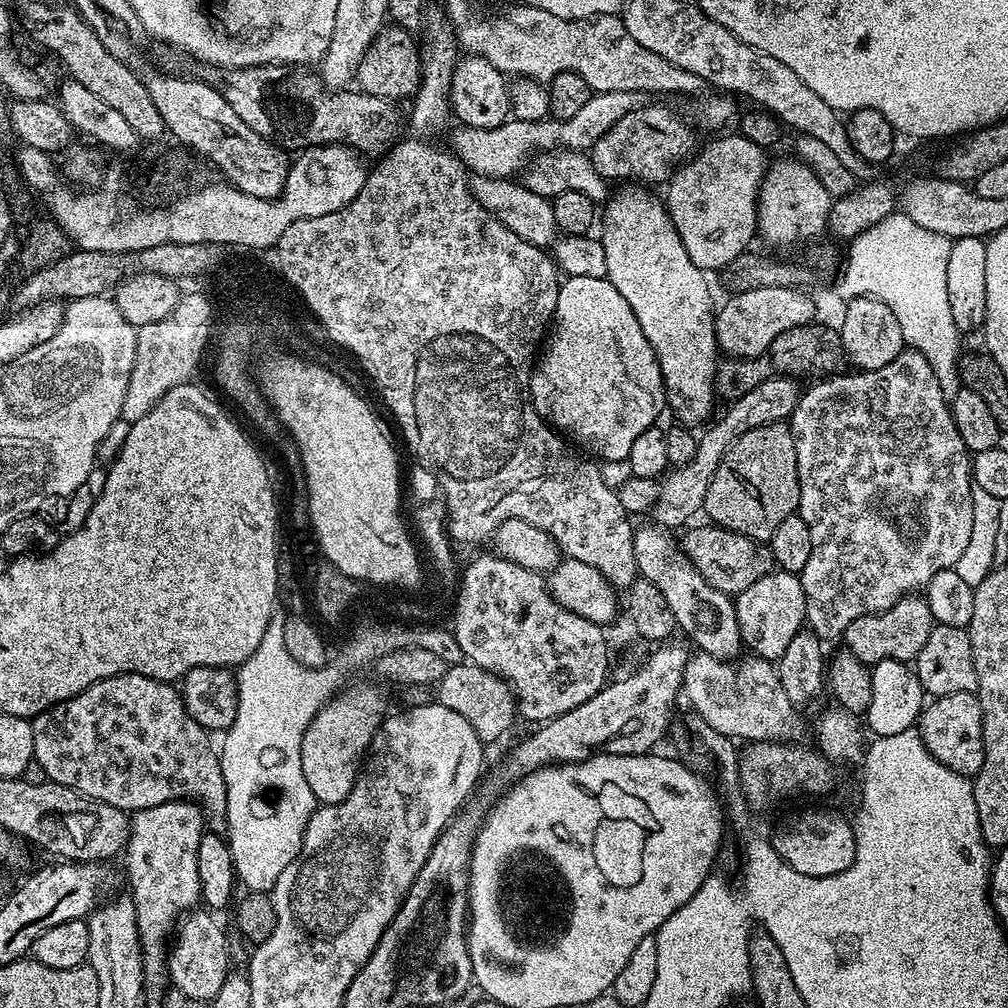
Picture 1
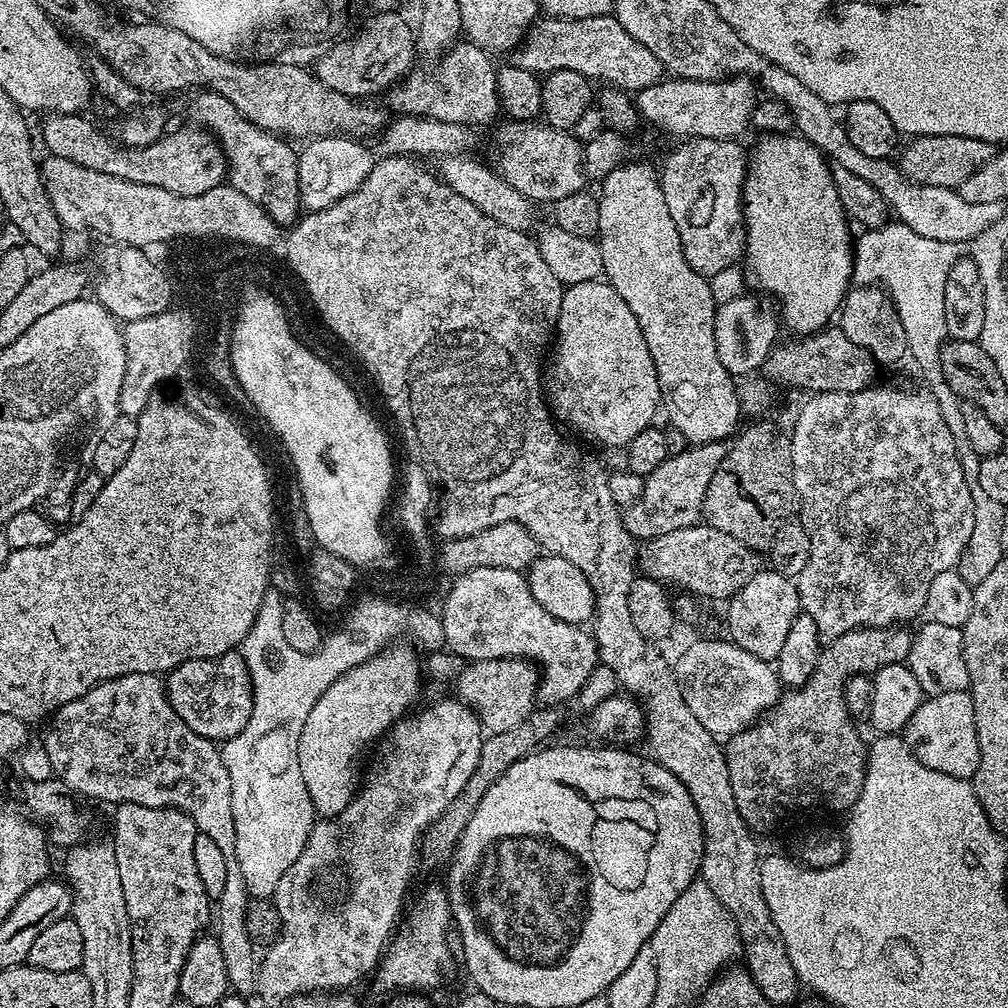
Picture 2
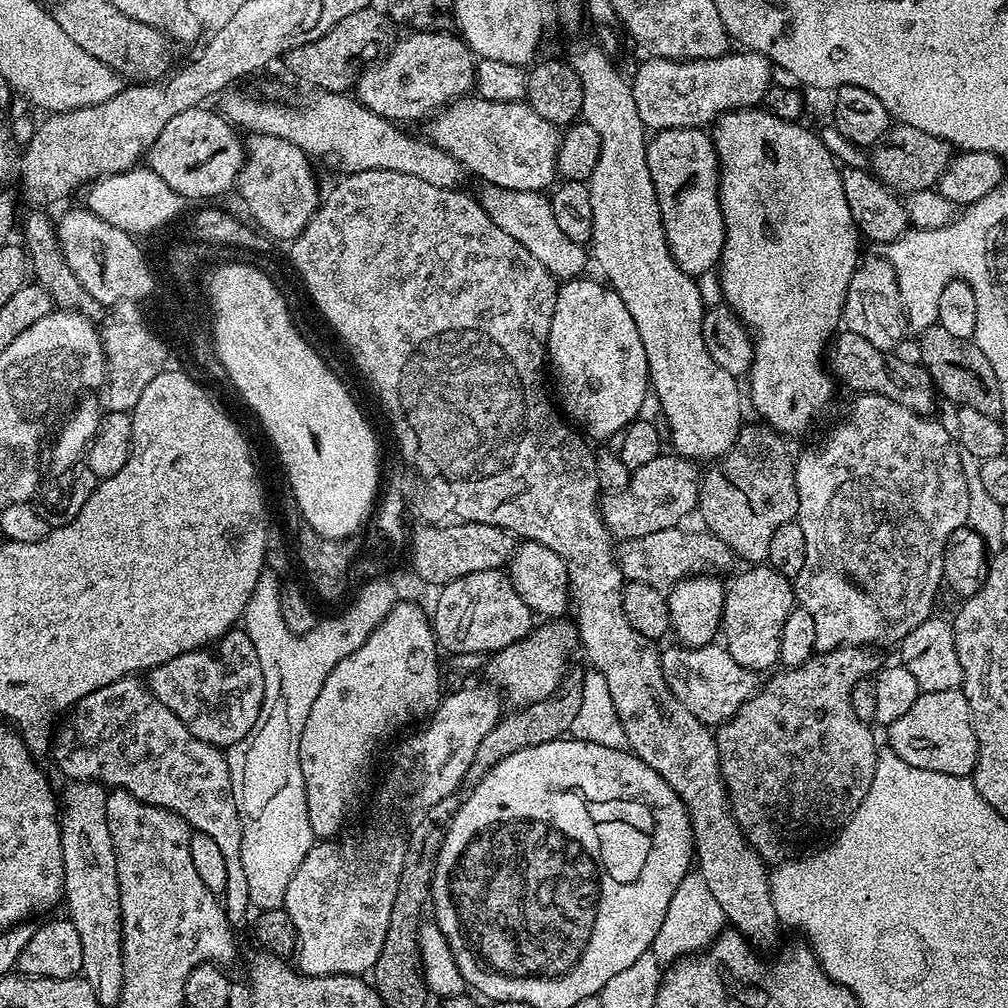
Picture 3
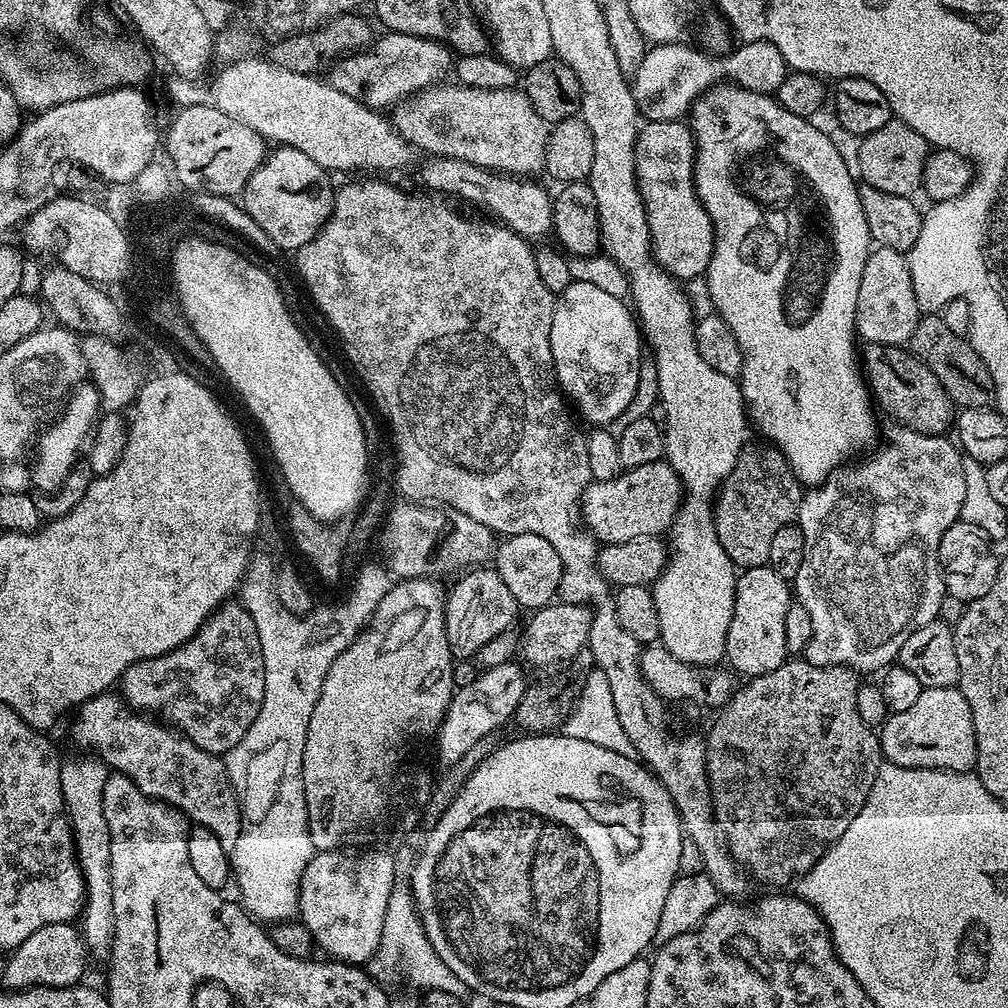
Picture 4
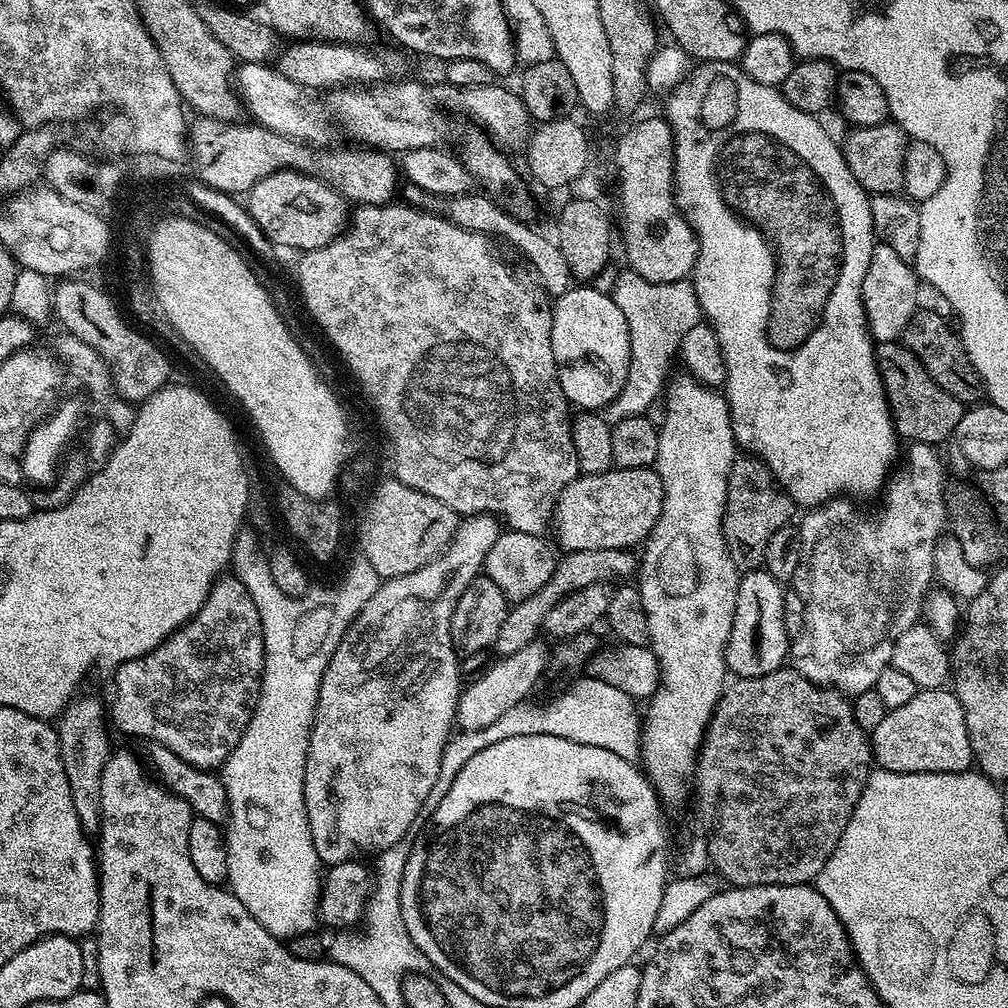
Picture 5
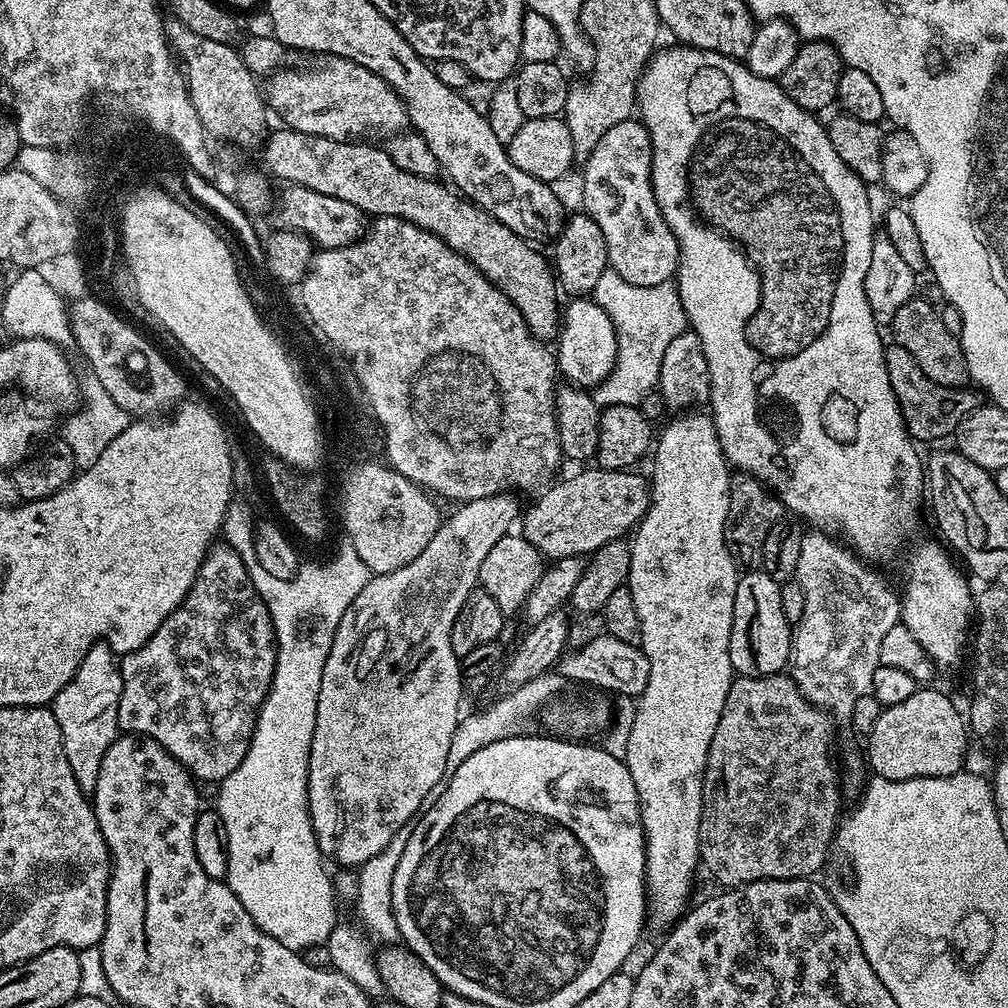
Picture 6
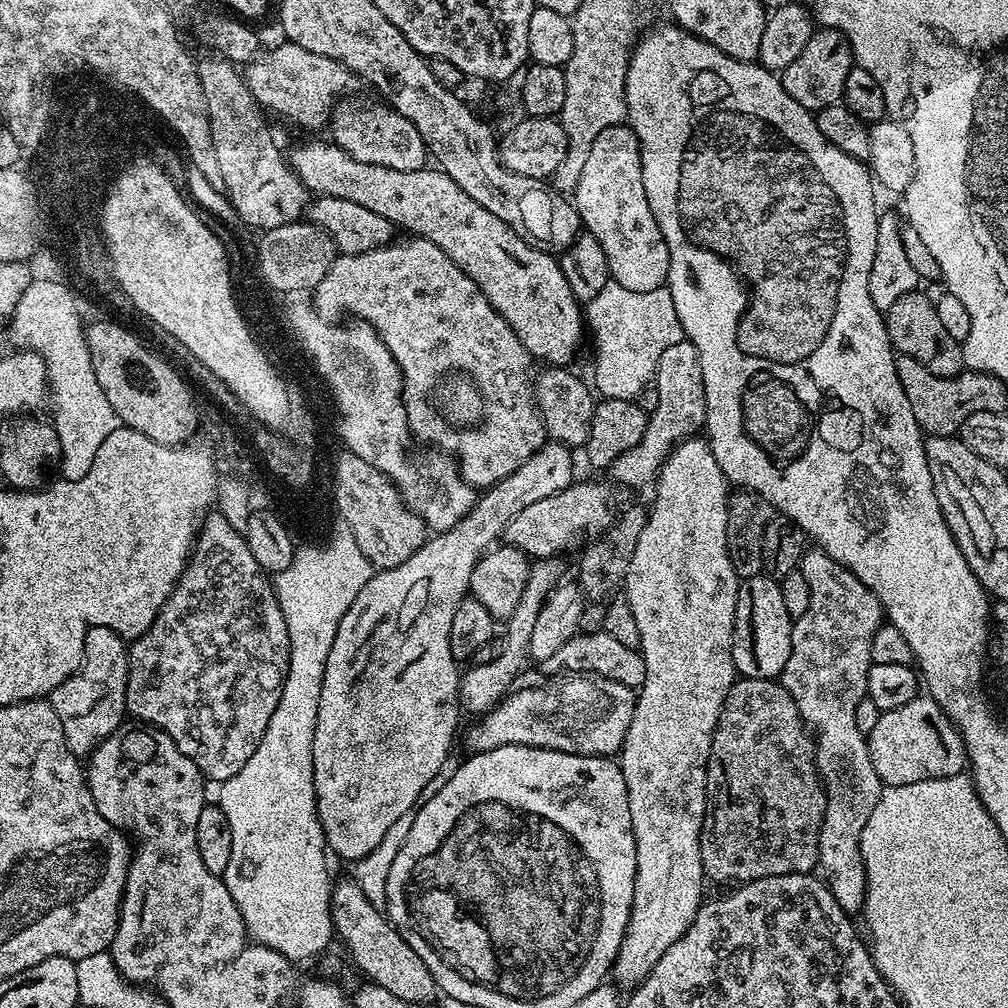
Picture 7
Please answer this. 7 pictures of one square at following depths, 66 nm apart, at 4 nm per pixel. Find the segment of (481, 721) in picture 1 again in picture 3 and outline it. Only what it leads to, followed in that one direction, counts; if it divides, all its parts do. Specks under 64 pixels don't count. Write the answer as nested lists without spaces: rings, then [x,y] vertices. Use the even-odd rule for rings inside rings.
[[[552,618],[541,624],[541,628],[533,627],[526,638],[491,653],[482,671],[512,706],[534,704],[554,694],[569,667],[568,655],[577,651],[578,628],[573,621],[571,624],[568,618]]]

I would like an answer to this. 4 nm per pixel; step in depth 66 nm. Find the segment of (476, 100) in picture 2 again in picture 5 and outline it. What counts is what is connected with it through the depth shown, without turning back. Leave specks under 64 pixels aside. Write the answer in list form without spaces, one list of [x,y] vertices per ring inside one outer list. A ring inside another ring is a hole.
[[[315,38],[294,42],[290,46],[290,48],[279,49],[274,60],[274,67],[286,78],[292,79],[294,83],[300,84],[307,90],[317,90],[316,88],[336,90],[341,86],[371,86],[392,82],[405,75],[403,64],[405,53],[400,50],[392,53],[390,49],[384,48],[381,52],[375,52],[372,48],[364,49],[364,46],[333,44],[321,42]]]

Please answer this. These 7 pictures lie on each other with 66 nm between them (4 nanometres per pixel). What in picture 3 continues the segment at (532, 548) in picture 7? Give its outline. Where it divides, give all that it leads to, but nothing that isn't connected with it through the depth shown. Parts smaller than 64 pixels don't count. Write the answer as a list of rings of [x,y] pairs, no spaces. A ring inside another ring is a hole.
[[[661,454],[658,458],[654,458],[650,462],[646,462],[646,466],[635,469],[629,475],[628,485],[617,492],[607,493],[602,500],[602,515],[604,517],[604,525],[608,531],[612,533],[617,541],[623,541],[634,538],[641,538],[646,534],[657,533],[667,528],[679,528],[685,522],[684,519],[688,515],[697,511],[700,503],[700,481],[702,472],[693,461],[686,456],[679,454]]]

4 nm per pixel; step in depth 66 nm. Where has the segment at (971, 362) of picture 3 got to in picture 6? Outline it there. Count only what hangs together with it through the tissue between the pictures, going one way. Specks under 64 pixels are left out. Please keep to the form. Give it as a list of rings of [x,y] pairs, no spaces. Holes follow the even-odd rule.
[[[913,298],[906,302],[906,306],[898,306],[890,325],[891,339],[910,350],[914,362],[922,366],[922,374],[926,374],[930,382],[938,382],[938,386],[963,388],[969,383],[970,377],[959,339],[946,330],[939,311],[936,308],[932,309],[926,301],[920,299]]]

